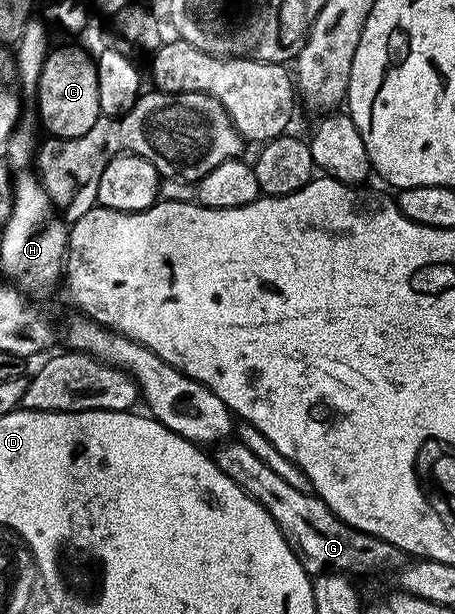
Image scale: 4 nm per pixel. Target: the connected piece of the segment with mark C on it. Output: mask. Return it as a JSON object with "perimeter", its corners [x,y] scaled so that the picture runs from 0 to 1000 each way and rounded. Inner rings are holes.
{"perimeter":[[[127,80],[103,85],[101,101],[88,116],[79,163],[92,204],[110,223],[174,223],[198,212],[220,189],[215,114],[209,94],[180,80]]]}

